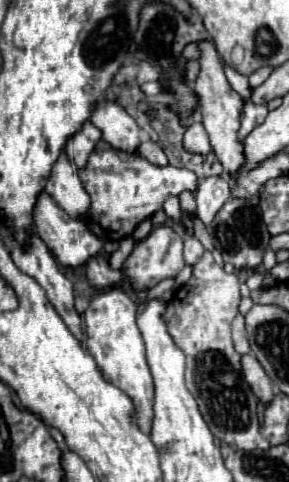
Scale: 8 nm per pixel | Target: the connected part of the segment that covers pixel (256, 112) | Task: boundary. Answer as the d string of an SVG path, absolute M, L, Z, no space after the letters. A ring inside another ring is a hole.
M252 101L244 103L244 111L242 111L242 127L238 131L240 139L246 137L256 125L260 125L268 115L268 107L266 105L256 105Z

